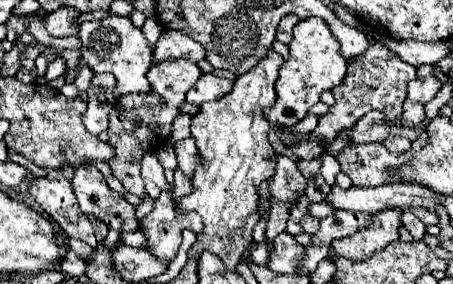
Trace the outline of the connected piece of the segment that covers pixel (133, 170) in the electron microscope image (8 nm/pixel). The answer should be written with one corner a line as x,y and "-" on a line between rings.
177,59
173,63
157,63
147,73
151,91
125,95
113,107
107,143
115,147
115,157
109,161
109,167
111,173
123,183
125,191
131,191
139,197
145,195
145,183
141,179
141,159
147,151
157,151
169,141
171,123
179,115
179,103
183,103
185,93
195,87
199,73
199,67
195,63
189,63
187,59

